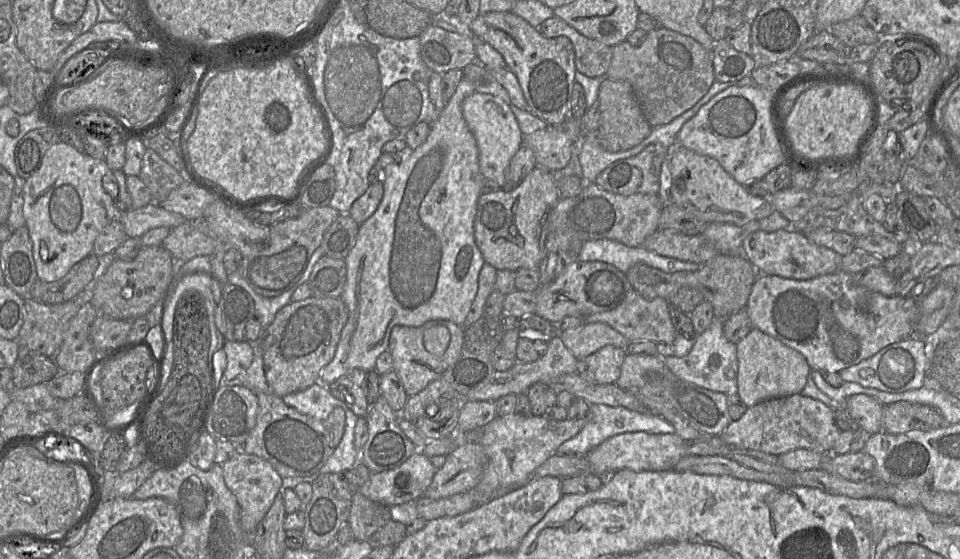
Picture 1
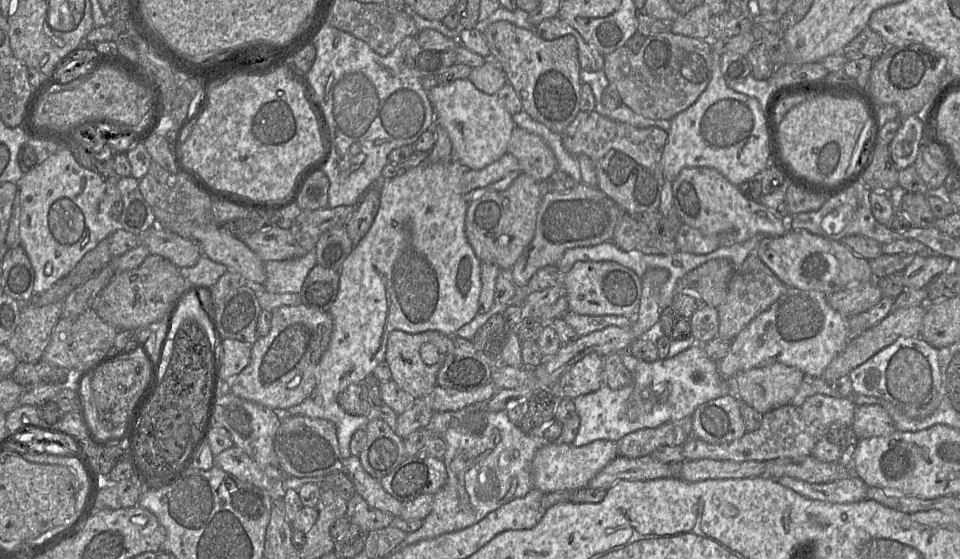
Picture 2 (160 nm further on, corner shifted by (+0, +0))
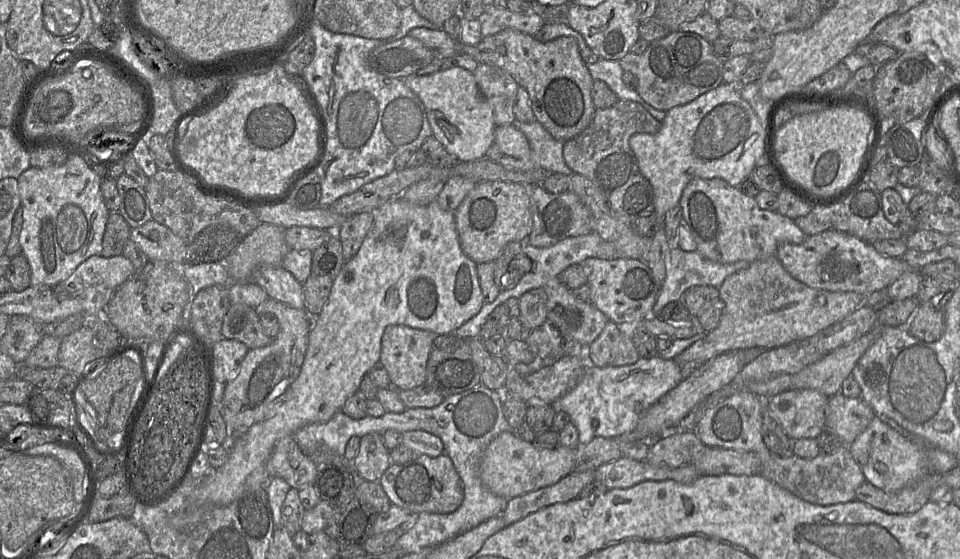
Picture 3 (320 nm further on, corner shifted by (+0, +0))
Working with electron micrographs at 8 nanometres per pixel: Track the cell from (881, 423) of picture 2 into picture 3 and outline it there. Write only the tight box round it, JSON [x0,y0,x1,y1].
[825,392,875,445]

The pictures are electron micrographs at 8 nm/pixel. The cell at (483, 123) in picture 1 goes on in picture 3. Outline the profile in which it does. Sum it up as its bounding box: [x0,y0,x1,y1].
[400,67,496,162]

